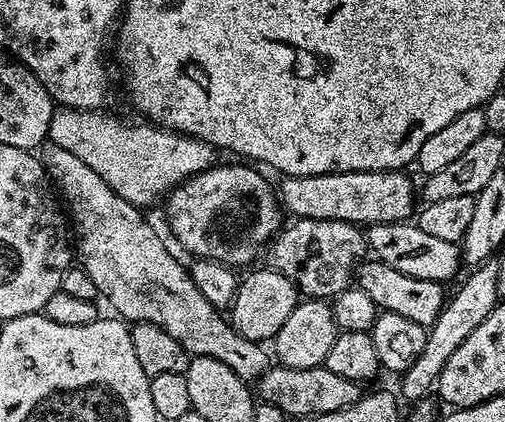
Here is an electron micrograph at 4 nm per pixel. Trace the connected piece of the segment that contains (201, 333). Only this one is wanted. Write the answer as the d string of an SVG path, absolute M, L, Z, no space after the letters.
M48 146L42 152L41 158L54 190L61 195L63 191L62 198L65 200L70 222L73 224L73 239L77 244L78 262L83 271L89 273L89 277L93 277L93 285L97 285L99 294L104 300L107 298L108 305L115 310L112 312L118 318L131 325L152 323L165 329L165 333L169 333L169 337L178 341L188 355L213 357L229 365L229 369L233 369L233 373L237 373L237 377L241 377L248 385L254 384L266 373L269 366L268 348L266 351L266 346L241 337L241 333L235 331L225 318L224 312L213 306L201 293L201 289L197 289L190 270L186 266L182 267L171 256L171 251L163 244L162 237L143 220L143 215L139 212L142 210L136 204L125 201L125 197L115 192L105 181L105 177L101 177L101 173L89 169L89 165L85 165L81 157L69 153L69 149Z

